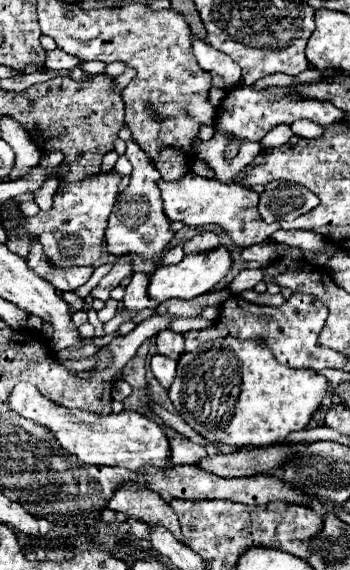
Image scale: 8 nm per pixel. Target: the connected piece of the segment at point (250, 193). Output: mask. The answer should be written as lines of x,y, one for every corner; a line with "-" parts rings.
188,172
180,182
158,182
164,200
164,212
172,222
186,222
188,226
208,226
216,224
230,236
234,246
248,248
252,244
262,244
270,238
280,224
266,224
258,214
258,194
252,188
238,184
222,184
218,180
202,178
194,172

